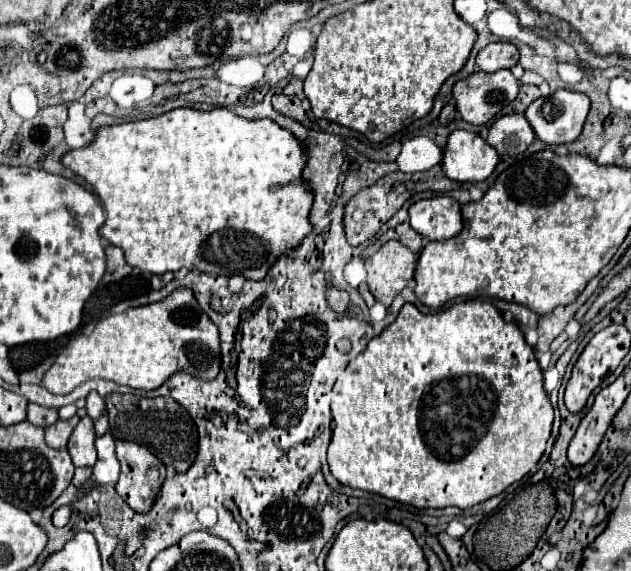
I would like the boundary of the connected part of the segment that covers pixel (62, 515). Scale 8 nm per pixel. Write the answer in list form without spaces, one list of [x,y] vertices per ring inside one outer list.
[[[71,504],[57,508],[57,512],[53,514],[53,526],[57,526],[57,528],[63,528],[63,526],[67,526],[67,524],[69,524],[69,520],[71,520],[71,514],[73,514],[73,508],[71,508]]]

